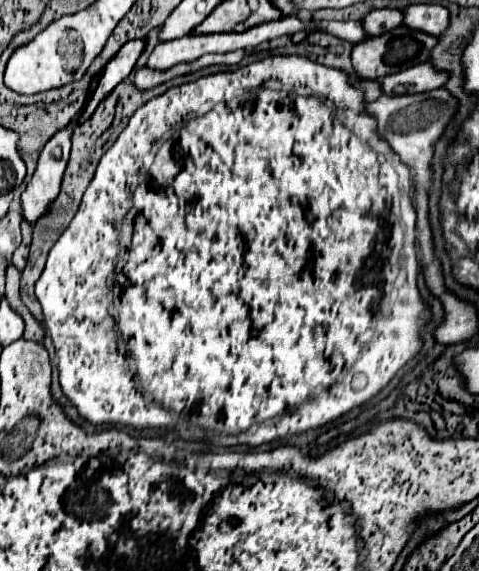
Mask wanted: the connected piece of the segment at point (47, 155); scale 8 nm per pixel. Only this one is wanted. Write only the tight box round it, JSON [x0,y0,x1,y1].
[22,110,82,222]

